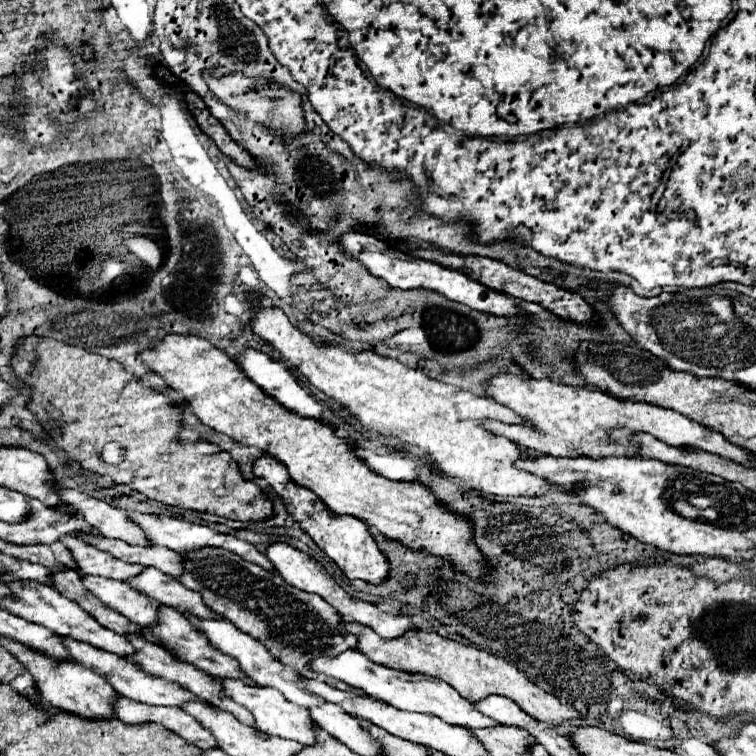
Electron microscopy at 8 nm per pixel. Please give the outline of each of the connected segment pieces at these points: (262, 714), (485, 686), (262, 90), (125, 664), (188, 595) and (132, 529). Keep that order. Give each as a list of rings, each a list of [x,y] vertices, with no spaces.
[[[218,678],[218,680],[222,682],[226,694],[228,694],[234,702],[246,706],[246,708],[254,714],[256,724],[258,724],[258,728],[260,728],[262,732],[274,734],[274,736],[280,736],[280,738],[288,738],[288,740],[296,740],[296,742],[306,744],[306,746],[314,744],[314,740],[316,740],[316,736],[314,736],[316,724],[314,724],[314,720],[310,720],[308,708],[302,708],[302,706],[298,706],[298,704],[290,704],[288,700],[284,700],[282,692],[278,692],[278,690],[274,690],[274,688],[246,686],[246,684],[240,682],[240,680],[222,680],[222,678]]]
[[[342,624],[340,632],[358,636],[358,650],[364,652],[372,662],[382,664],[386,668],[400,670],[400,672],[426,674],[426,676],[440,678],[440,680],[448,682],[462,698],[466,698],[470,702],[484,700],[486,696],[492,696],[492,694],[506,696],[506,698],[514,700],[532,718],[546,722],[550,726],[558,726],[566,720],[582,718],[582,714],[574,706],[562,704],[554,694],[538,688],[534,682],[528,680],[528,676],[524,672],[520,672],[514,664],[506,662],[504,658],[498,658],[498,656],[488,654],[474,646],[466,646],[466,644],[458,644],[454,640],[442,638],[436,632],[410,630],[396,640],[380,638],[372,628],[366,628],[362,624]]]
[[[204,72],[206,82],[210,86],[210,90],[230,108],[234,110],[242,110],[248,114],[250,120],[264,124],[270,132],[280,134],[284,140],[290,140],[290,136],[298,136],[300,132],[304,132],[304,114],[302,114],[302,106],[300,106],[300,94],[290,92],[286,88],[280,88],[276,84],[260,84],[250,78],[246,78],[244,74],[232,74],[232,76],[224,76],[224,78],[214,78],[210,72]]]
[[[62,638],[66,648],[70,650],[70,656],[74,662],[80,662],[82,666],[98,672],[102,678],[106,678],[112,688],[120,694],[120,696],[126,696],[130,700],[136,700],[136,702],[142,702],[142,704],[150,704],[150,706],[182,706],[184,702],[190,702],[190,700],[200,700],[198,696],[194,696],[192,692],[188,692],[186,688],[182,688],[180,684],[174,684],[170,680],[162,680],[158,676],[152,676],[148,672],[144,672],[138,664],[134,664],[132,660],[128,658],[120,658],[120,656],[114,656],[110,652],[102,652],[90,644],[82,644],[78,640],[70,640],[70,638]]]
[[[146,568],[142,574],[128,580],[128,584],[144,592],[146,596],[158,600],[160,604],[170,604],[178,612],[194,612],[194,616],[202,620],[208,620],[208,616],[218,616],[216,612],[206,608],[198,592],[184,588],[176,578],[156,568]]]
[[[58,490],[58,494],[64,502],[78,510],[78,516],[100,530],[104,538],[120,538],[128,544],[150,546],[150,538],[146,536],[146,532],[142,532],[142,528],[138,528],[138,524],[134,524],[134,520],[130,520],[124,510],[78,490]]]

